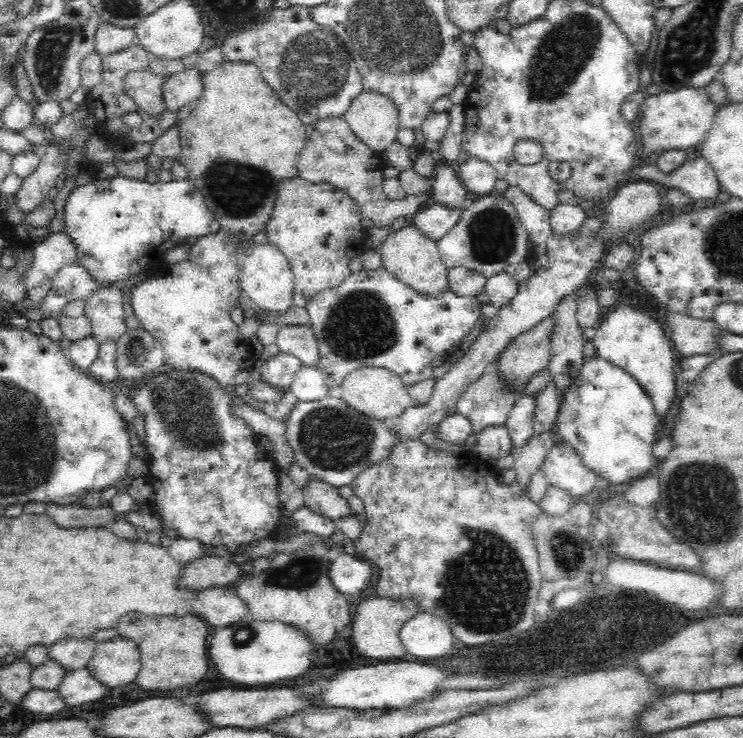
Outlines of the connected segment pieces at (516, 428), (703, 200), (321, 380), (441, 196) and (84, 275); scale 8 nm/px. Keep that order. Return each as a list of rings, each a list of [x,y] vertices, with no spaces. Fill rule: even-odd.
[[[524,395],[516,401],[506,422],[510,437],[512,437],[512,444],[522,445],[531,438],[535,410],[535,395]]]
[[[702,158],[689,159],[671,173],[660,172],[656,166],[637,166],[638,181],[652,181],[664,188],[676,188],[682,194],[688,194],[696,205],[717,203],[722,192],[720,181],[714,169]]]
[[[307,364],[301,365],[289,388],[302,402],[320,400],[329,391],[324,375],[316,366]]]
[[[436,164],[434,174],[434,201],[448,207],[462,207],[468,189],[460,180],[460,175],[449,164]]]
[[[76,261],[69,266],[64,266],[56,274],[50,287],[46,302],[44,302],[45,315],[43,317],[60,311],[71,300],[87,299],[100,287],[100,281],[82,263]]]

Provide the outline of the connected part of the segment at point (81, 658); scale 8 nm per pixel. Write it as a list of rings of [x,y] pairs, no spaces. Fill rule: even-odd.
[[[68,638],[49,647],[48,654],[68,670],[84,668],[92,658],[96,648],[96,639]]]

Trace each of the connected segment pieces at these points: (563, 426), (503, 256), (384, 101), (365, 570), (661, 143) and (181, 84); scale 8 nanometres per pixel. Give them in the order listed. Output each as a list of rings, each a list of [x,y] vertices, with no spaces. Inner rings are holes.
[[[599,355],[585,358],[580,382],[568,392],[564,406],[559,406],[558,438],[578,449],[582,460],[608,478],[610,484],[629,483],[646,476],[660,460],[652,460],[654,428],[658,416],[640,381]]]
[[[493,193],[483,195],[480,199],[474,201],[470,208],[464,212],[460,222],[446,236],[437,241],[437,245],[440,256],[447,268],[450,268],[450,266],[464,266],[487,279],[489,276],[506,271],[512,265],[525,262],[527,234],[525,234],[524,227],[519,221],[514,205],[502,195]]]
[[[359,92],[344,115],[351,130],[378,153],[384,152],[399,133],[398,105],[382,92]]]
[[[347,552],[333,560],[330,577],[336,588],[347,598],[360,596],[377,580],[372,563]]]
[[[684,85],[676,90],[660,92],[656,96],[645,98],[641,110],[643,116],[640,123],[642,143],[648,152],[653,150],[668,150],[671,148],[690,148],[702,143],[713,128],[716,114],[722,108],[712,100],[712,96],[704,87],[696,88],[694,85]]]
[[[197,65],[169,76],[162,88],[165,108],[177,112],[186,104],[193,105],[204,92],[204,75]]]

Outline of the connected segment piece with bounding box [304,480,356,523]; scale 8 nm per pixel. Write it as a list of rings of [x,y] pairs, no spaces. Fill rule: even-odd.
[[[315,480],[305,492],[305,505],[316,514],[329,518],[332,522],[340,522],[344,518],[356,516],[350,508],[348,500],[340,495],[335,487]]]

